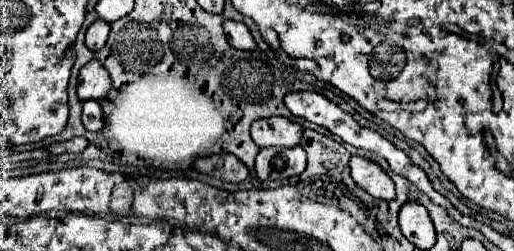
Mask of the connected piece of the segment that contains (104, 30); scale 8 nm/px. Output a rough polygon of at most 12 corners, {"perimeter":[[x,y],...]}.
{"perimeter":[[95,20],[85,34],[91,52],[99,52],[109,36],[109,24]]}

